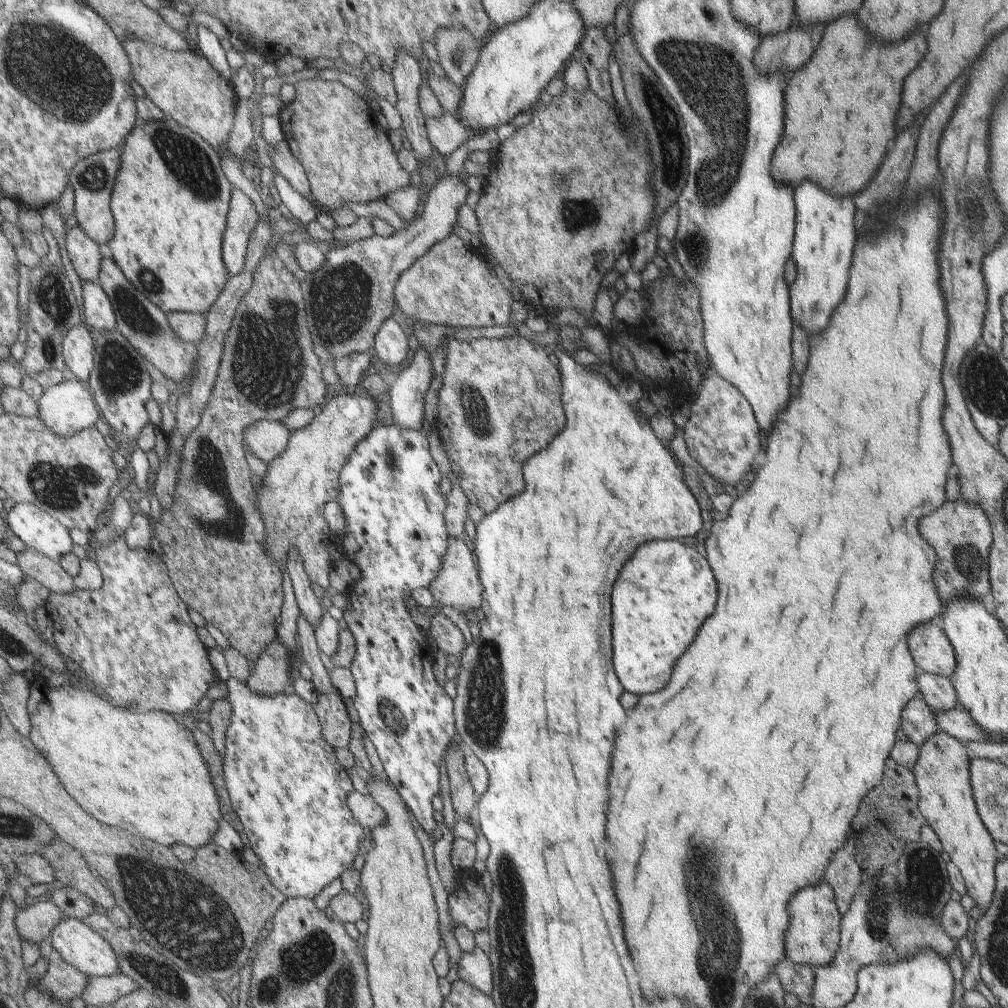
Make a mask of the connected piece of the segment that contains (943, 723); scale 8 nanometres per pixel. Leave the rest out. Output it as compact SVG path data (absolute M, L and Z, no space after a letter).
M962 704L953 706L951 709L944 711L933 711L933 716L937 725L937 730L941 730L953 738L960 741L994 741L984 731L977 728L976 723L971 720L970 714L963 710Z

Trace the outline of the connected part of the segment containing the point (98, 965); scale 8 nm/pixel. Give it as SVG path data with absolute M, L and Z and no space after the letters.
M64 916L63 920L54 928L50 937L54 956L61 956L67 963L79 969L83 974L89 977L106 977L120 972L117 951L114 949L113 944L84 920Z

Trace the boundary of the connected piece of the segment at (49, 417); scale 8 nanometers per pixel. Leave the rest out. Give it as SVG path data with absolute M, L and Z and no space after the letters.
M71 376L61 385L45 390L38 400L40 418L59 437L68 439L77 433L91 428L102 419L97 400L89 389L89 384L81 380L73 380Z

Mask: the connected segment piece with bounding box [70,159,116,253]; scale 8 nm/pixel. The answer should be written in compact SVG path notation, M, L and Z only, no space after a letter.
M85 159L76 165L70 174L72 187L74 188L75 204L73 222L77 223L82 231L93 239L106 253L110 242L116 233L114 211L111 201L114 196L114 188L89 188L83 182L83 176L79 172L87 172L87 168L93 168L93 176L101 166L95 164L95 160Z

